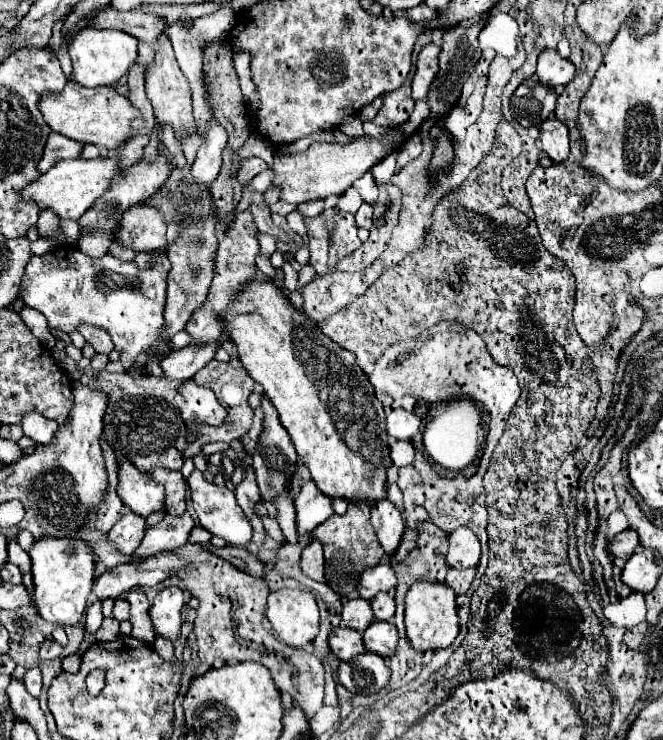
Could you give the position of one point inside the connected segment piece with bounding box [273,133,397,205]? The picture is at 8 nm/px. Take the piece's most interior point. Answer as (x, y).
(325, 169)

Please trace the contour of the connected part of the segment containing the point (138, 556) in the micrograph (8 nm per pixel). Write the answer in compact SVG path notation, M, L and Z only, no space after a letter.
M185 513L181 517L165 515L157 525L147 527L141 545L133 551L133 557L129 563L137 565L151 555L167 553L167 551L175 551L175 549L183 547L187 543L187 537L189 537L189 531L193 529L193 525L195 523L189 513Z

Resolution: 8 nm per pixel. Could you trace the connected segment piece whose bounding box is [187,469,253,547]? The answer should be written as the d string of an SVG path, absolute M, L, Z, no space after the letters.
M195 469L189 479L189 489L191 489L191 499L193 499L193 507L195 507L195 513L201 521L201 527L207 529L211 535L217 535L221 539L225 539L229 545L241 545L245 547L251 537L253 537L253 527L249 523L249 519L245 517L243 509L239 507L235 495L231 489L223 487L223 485L217 485L215 481L207 481L205 473Z

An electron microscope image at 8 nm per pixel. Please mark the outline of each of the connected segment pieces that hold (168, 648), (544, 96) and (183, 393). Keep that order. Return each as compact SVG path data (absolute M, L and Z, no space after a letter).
M156 637L153 647L162 658L170 662L176 661L174 648L171 641L163 639L162 637Z
M529 77L511 95L511 113L521 127L539 125L555 111L555 101L555 89Z
M193 379L181 381L177 395L175 395L175 405L187 423L217 427L227 417L227 411L217 401L215 393L207 387L197 385Z

